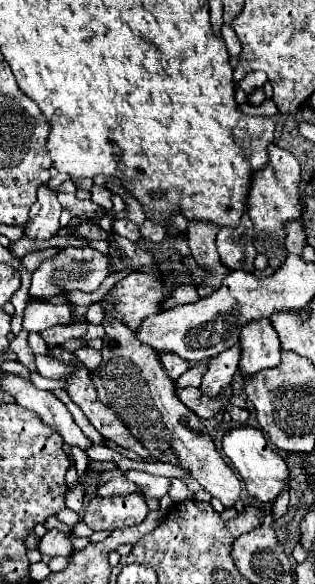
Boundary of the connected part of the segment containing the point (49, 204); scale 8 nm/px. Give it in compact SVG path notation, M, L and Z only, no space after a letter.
M47 185L39 187L37 191L41 211L25 225L25 237L29 239L51 239L61 229L59 215L61 215L61 203L57 201L55 191L51 191Z

